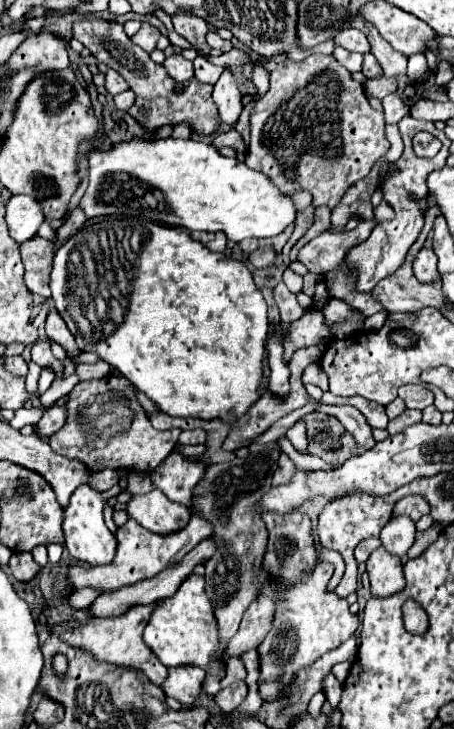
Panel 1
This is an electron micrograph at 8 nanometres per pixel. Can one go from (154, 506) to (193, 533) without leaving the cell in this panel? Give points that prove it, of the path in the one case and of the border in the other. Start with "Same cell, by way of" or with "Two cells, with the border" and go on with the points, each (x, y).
Two cells, with the border (162, 536), (168, 536), (172, 535), (174, 532), (180, 532), (182, 528), (185, 528), (188, 525), (192, 512)

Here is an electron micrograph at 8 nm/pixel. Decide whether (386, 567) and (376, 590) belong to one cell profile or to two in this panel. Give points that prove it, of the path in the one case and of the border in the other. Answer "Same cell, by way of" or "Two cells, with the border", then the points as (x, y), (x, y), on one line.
Same cell, by way of (374, 577)

